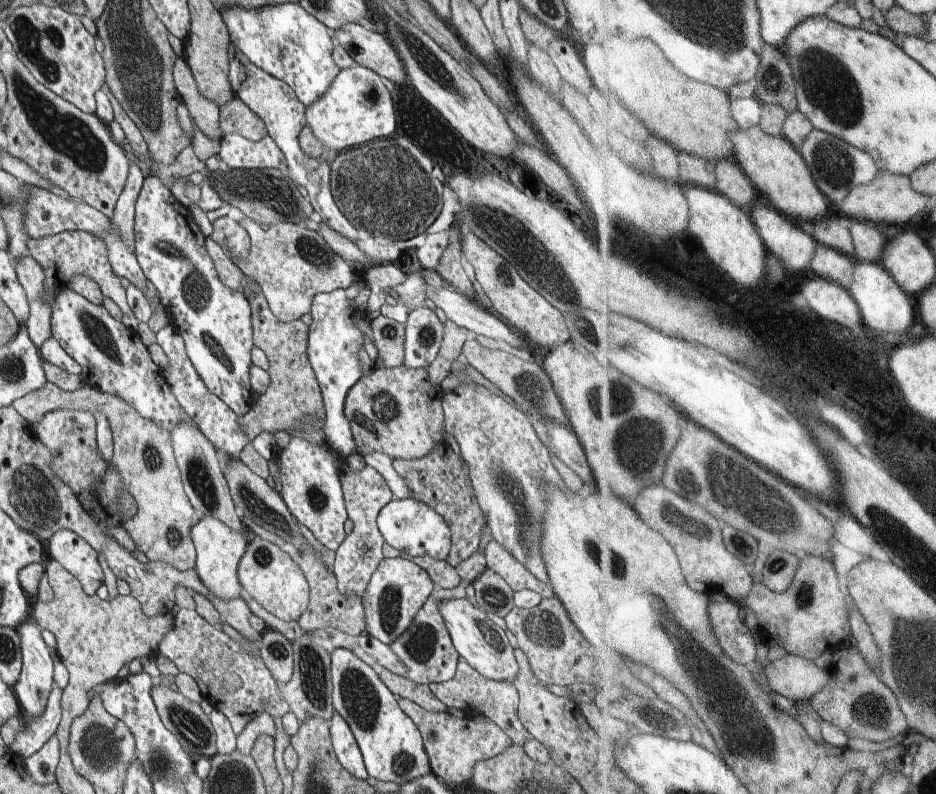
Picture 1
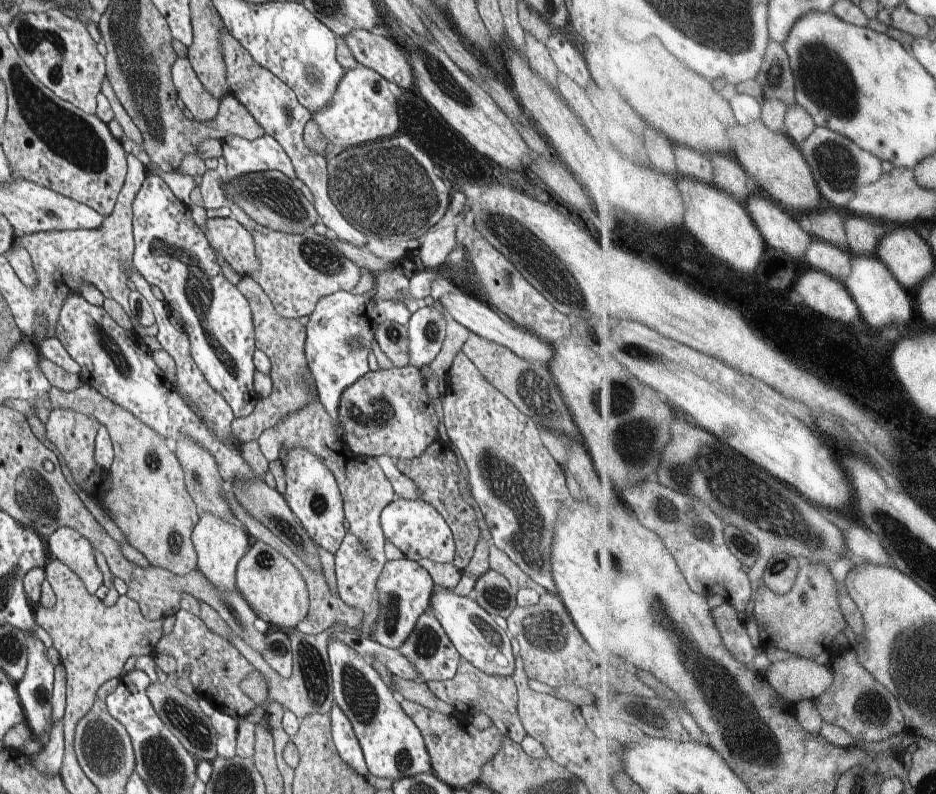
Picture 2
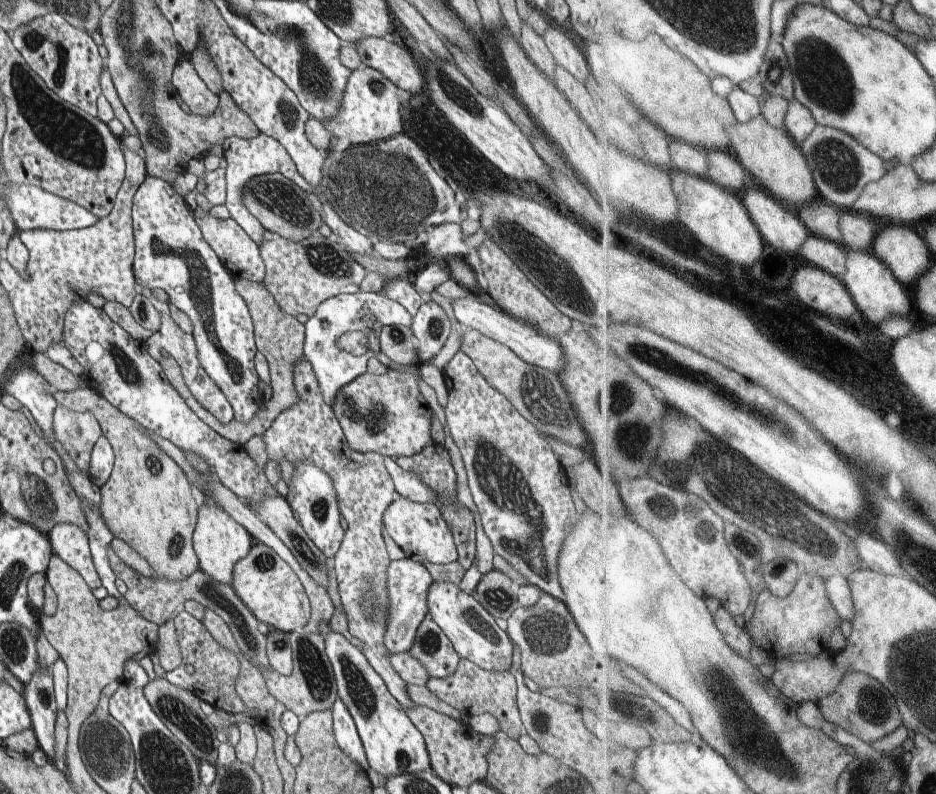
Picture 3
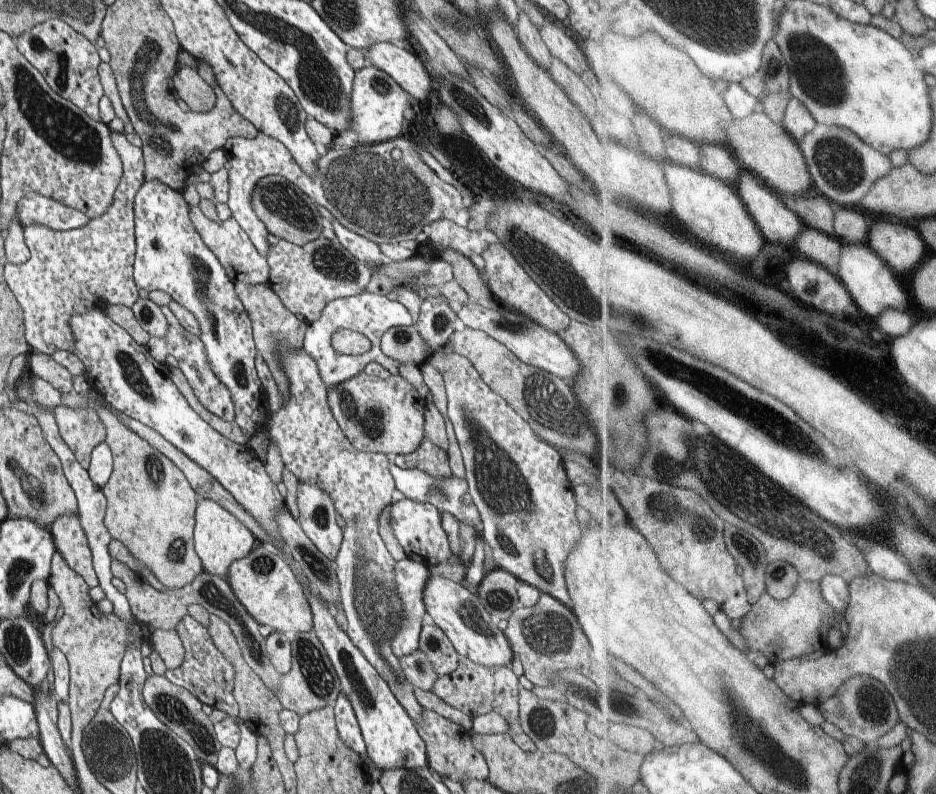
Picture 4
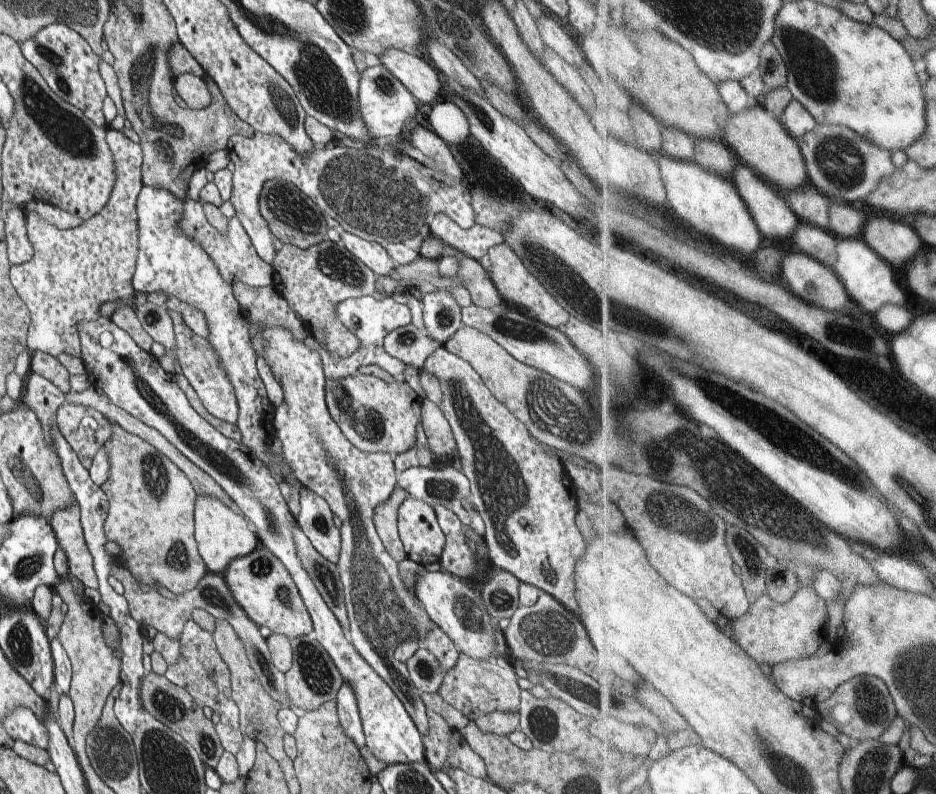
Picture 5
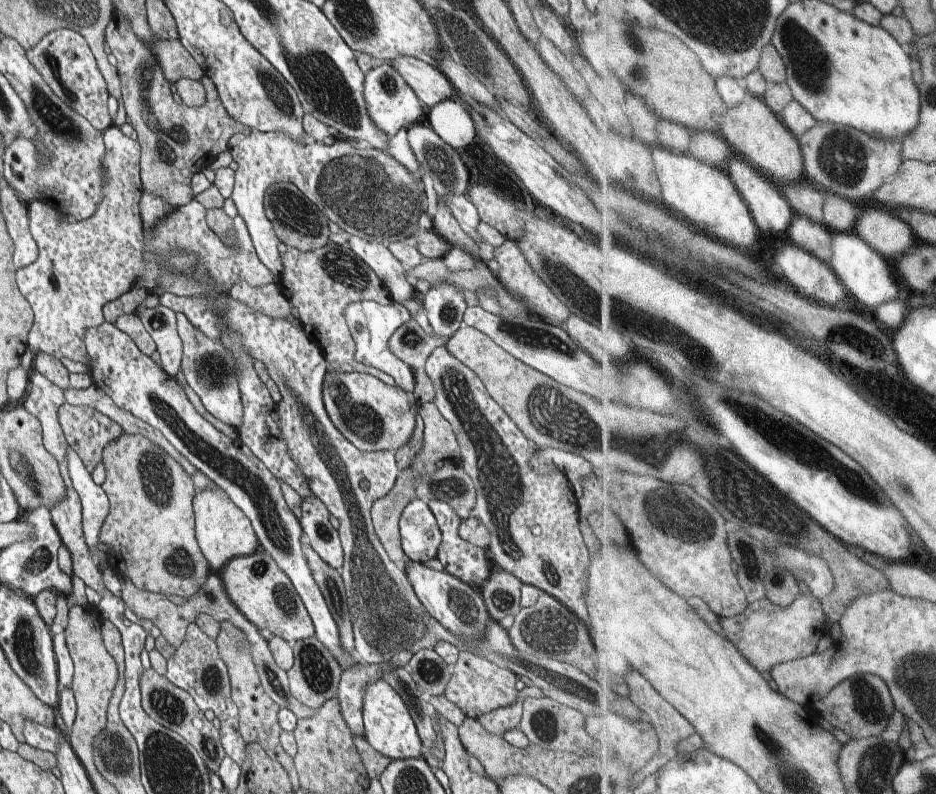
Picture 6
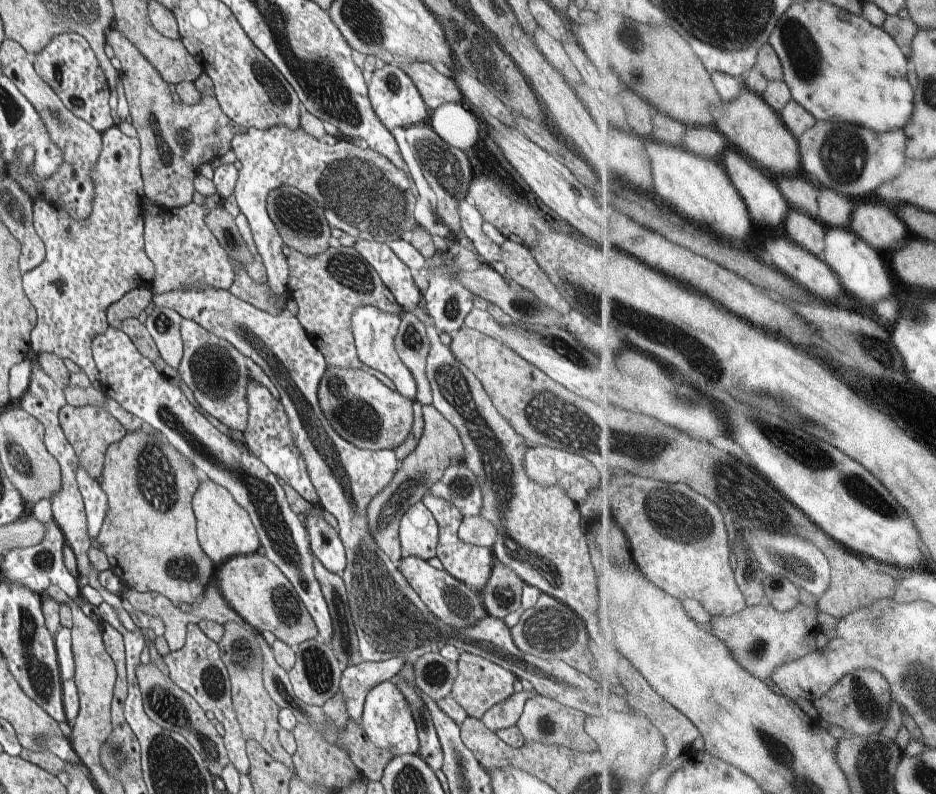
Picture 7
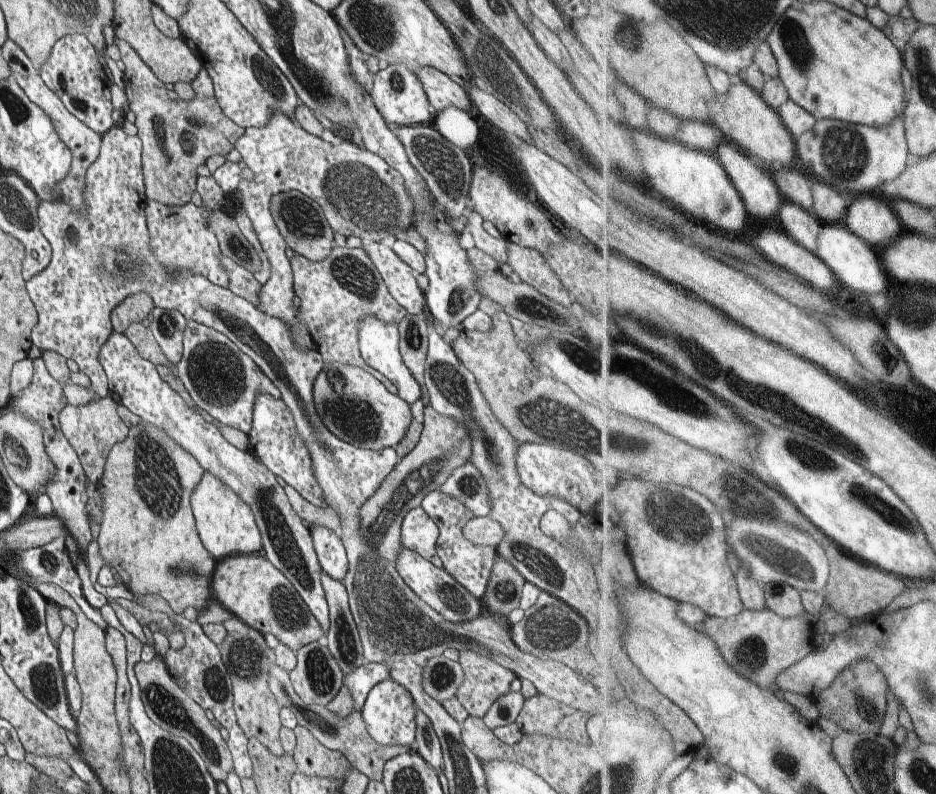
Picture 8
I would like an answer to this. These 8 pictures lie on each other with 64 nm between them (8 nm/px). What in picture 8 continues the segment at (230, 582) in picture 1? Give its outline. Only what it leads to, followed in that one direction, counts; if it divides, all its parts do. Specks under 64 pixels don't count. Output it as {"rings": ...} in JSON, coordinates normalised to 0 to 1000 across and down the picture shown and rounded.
{"rings":[[[219,594],[216,598],[205,620],[204,639],[214,680],[231,707],[246,699],[274,698],[281,690],[280,675],[267,637],[229,597]]]}

